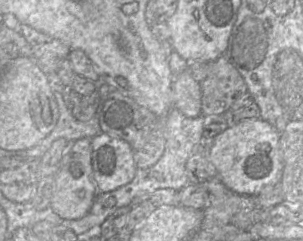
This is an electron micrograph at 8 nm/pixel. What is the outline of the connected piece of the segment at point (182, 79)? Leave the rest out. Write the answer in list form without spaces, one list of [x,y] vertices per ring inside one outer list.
[[[186,70],[174,76],[172,83],[174,107],[189,118],[195,118],[202,114],[201,87]]]

